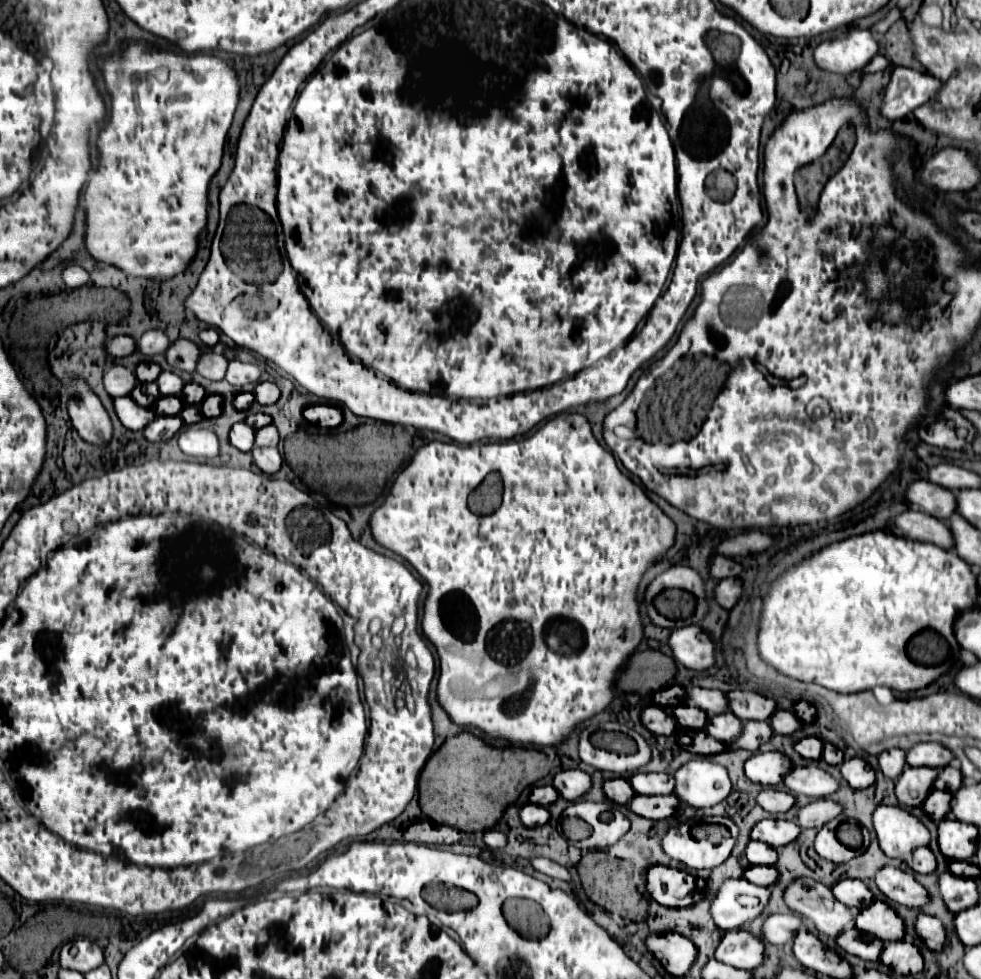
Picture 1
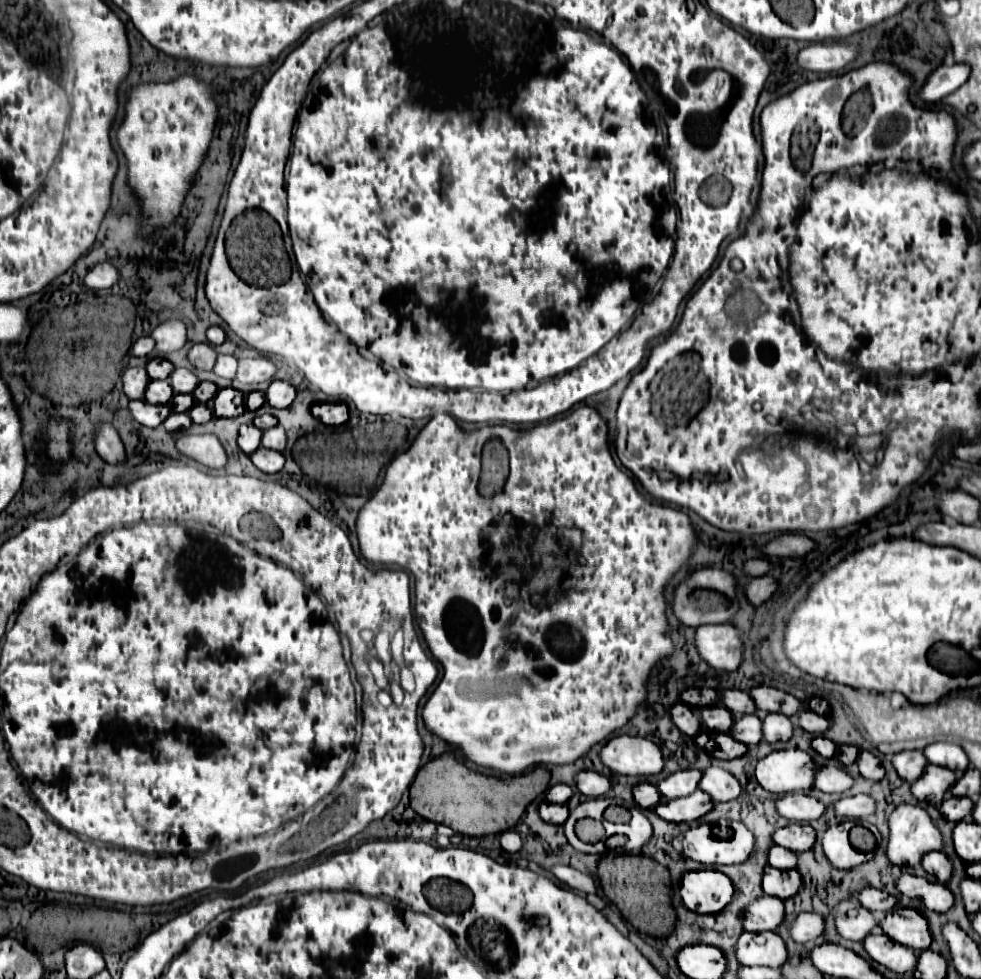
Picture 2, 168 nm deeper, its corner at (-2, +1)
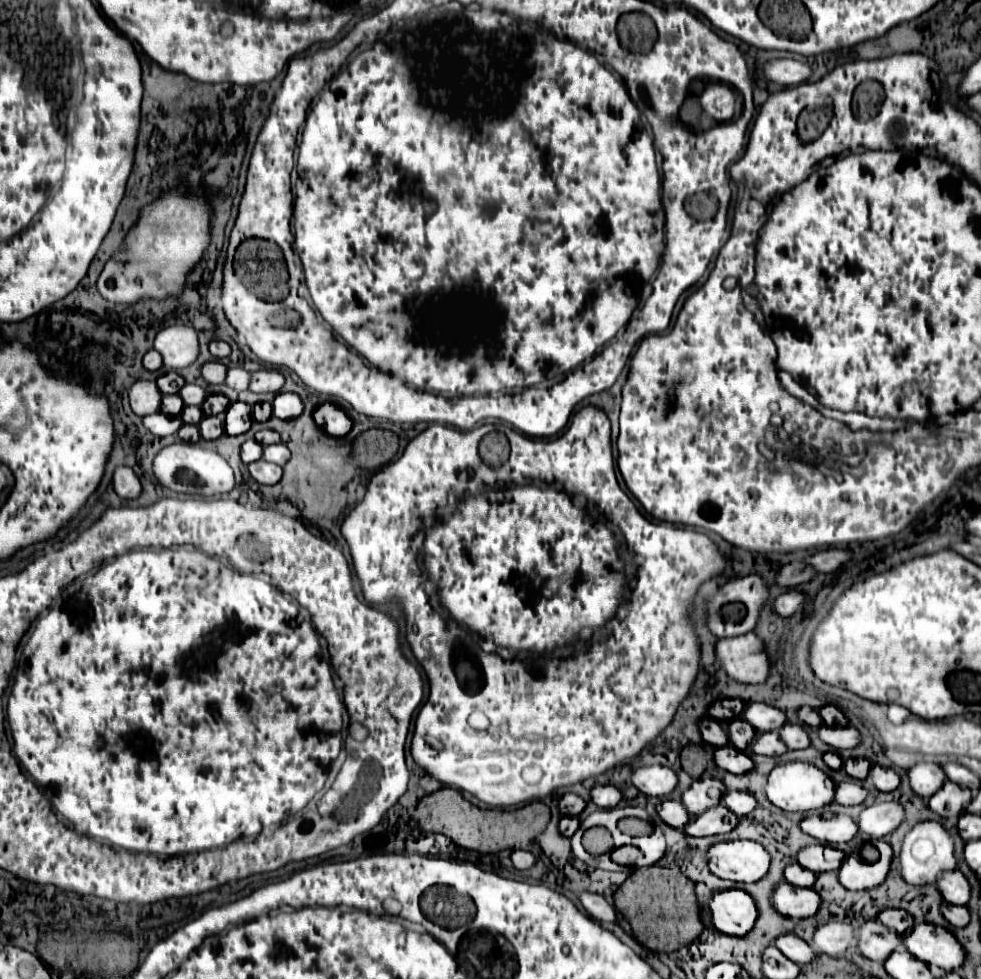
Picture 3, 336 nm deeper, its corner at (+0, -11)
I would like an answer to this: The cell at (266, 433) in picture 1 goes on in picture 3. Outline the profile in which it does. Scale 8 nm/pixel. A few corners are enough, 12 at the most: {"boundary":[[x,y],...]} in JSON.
{"boundary":[[283,443],[265,445],[263,459],[285,465],[291,453]]}

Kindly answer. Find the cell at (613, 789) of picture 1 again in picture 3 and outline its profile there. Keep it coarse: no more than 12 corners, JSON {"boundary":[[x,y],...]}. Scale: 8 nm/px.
{"boundary":[[663,801],[657,813],[667,825],[683,829],[691,819],[681,801]]}

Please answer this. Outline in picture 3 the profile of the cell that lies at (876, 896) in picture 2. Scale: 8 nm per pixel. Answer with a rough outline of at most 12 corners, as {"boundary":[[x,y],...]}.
{"boundary":[[885,909],[877,917],[885,927],[905,933],[913,917],[901,909]]}

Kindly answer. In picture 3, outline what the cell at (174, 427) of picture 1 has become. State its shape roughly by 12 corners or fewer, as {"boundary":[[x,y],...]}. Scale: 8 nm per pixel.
{"boundary":[[183,425],[177,435],[187,443],[201,439],[197,425]]}

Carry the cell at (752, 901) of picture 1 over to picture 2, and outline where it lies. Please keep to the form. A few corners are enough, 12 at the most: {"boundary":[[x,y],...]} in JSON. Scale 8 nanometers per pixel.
{"boundary":[[761,895],[741,913],[745,931],[775,931],[783,901]]}

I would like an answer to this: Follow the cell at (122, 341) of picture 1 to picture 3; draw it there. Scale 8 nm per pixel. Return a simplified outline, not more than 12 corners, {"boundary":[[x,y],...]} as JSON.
{"boundary":[[147,351],[143,365],[149,371],[161,369],[163,359],[159,351]]}

